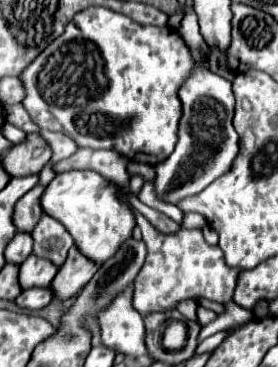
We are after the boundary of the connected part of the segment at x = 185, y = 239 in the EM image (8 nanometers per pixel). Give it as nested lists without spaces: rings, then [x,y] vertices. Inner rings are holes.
[[[130,206],[130,210],[134,212],[136,224],[142,230],[142,240],[148,246],[146,262],[134,280],[132,306],[138,312],[146,314],[150,310],[170,310],[176,302],[194,296],[204,296],[220,304],[232,300],[240,268],[230,268],[224,262],[222,250],[206,244],[200,230],[178,230],[174,234],[164,234],[156,230],[136,208]]]

